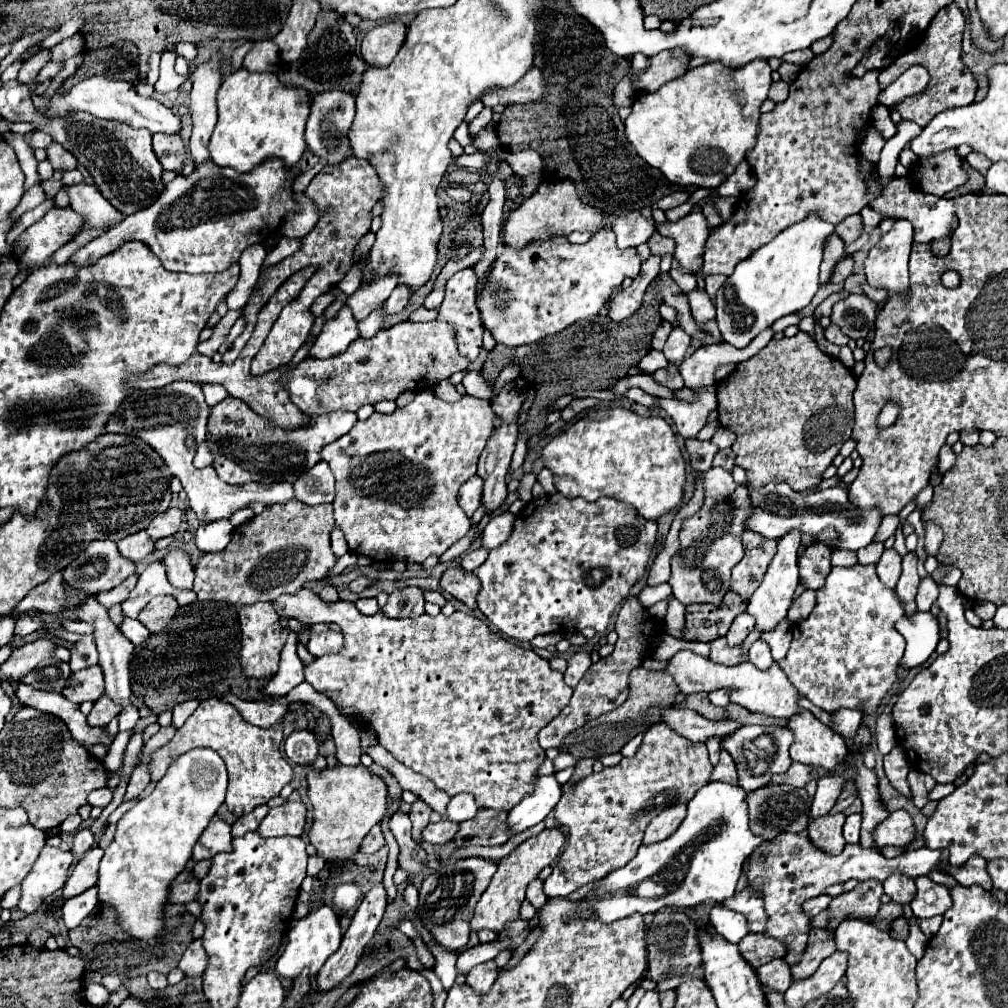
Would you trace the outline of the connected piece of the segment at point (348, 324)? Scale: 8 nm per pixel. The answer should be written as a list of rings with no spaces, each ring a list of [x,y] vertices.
[[[347,306],[341,308],[335,320],[327,320],[321,334],[313,342],[309,350],[309,358],[331,358],[335,354],[343,354],[347,346],[359,338],[357,320],[353,318]]]

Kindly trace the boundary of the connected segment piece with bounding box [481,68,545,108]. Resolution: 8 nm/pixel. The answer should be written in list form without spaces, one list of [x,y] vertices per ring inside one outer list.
[[[531,68],[515,86],[507,88],[507,90],[489,90],[487,94],[483,94],[481,102],[489,108],[493,108],[497,104],[503,104],[503,106],[509,106],[515,102],[525,104],[525,102],[541,100],[543,92],[545,92],[543,74],[539,68]]]

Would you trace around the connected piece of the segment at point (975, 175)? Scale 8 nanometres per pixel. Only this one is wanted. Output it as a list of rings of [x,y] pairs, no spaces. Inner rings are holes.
[[[965,166],[965,168],[969,170],[969,180],[967,180],[963,186],[955,188],[953,192],[949,192],[949,194],[947,194],[947,198],[955,198],[955,196],[969,194],[969,192],[977,192],[977,190],[981,190],[981,188],[985,186],[985,178],[983,178],[983,174],[981,174],[981,172],[973,170],[973,168],[969,168],[969,166]]]

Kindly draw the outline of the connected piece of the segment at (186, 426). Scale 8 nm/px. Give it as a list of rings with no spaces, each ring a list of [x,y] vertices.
[[[171,382],[165,388],[159,390],[135,390],[129,392],[121,406],[115,410],[115,414],[107,420],[107,432],[113,434],[127,434],[141,438],[147,442],[169,466],[171,474],[177,476],[183,484],[183,490],[189,496],[189,506],[197,514],[201,522],[215,522],[221,518],[229,518],[239,508],[245,508],[249,502],[261,502],[265,506],[269,504],[283,504],[293,498],[293,484],[289,482],[277,482],[271,486],[261,484],[243,484],[243,486],[229,486],[223,480],[217,478],[215,470],[197,470],[191,460],[197,450],[197,420],[205,418],[207,422],[207,402],[201,390],[201,384],[197,382]]]

